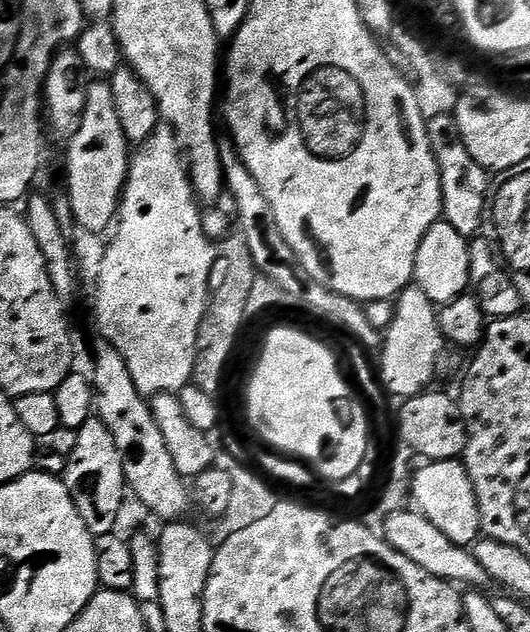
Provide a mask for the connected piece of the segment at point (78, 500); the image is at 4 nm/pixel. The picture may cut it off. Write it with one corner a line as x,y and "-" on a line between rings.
98,418
86,421
82,427
76,429
76,433
78,442
66,457
62,477
66,490
93,537
116,532
116,523
119,522
120,511
124,508
124,492
126,496
122,454
118,454
118,446
114,446
110,430
106,430
106,426

